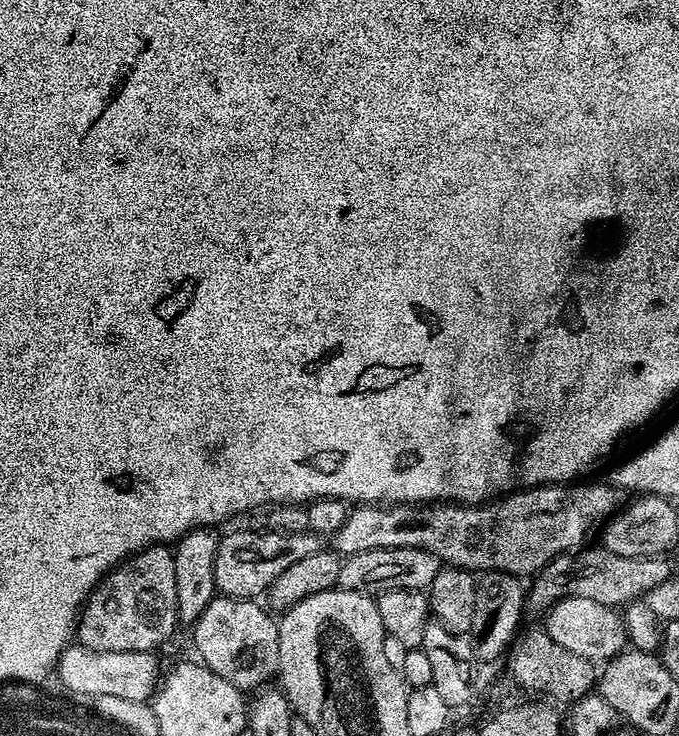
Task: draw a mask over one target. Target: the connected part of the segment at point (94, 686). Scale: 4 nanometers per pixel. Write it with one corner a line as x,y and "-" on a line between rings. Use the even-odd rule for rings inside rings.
79,642
69,643
60,655
58,676
72,692
95,698
102,694
115,694
117,698
147,701
155,693
161,679
157,653
151,652
99,652

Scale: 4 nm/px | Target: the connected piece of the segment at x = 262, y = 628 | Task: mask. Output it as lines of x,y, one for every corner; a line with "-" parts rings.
216,594
212,600
202,610
199,617
197,617
194,627
191,629
192,640
196,643
196,652
199,663
208,667
208,671
218,674
219,680
230,682
233,688
241,690
259,689
261,686
267,685
268,680
273,679
274,673
277,671
278,665
274,653
277,650
277,621
271,620
267,616
269,613
256,605
257,601
252,598
241,598
238,596
226,596
223,594

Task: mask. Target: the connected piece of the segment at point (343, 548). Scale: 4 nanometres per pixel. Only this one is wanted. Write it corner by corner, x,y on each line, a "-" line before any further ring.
580,482
575,486
530,486
525,490
515,491
513,494
505,495
503,498
493,499
491,502
482,504
457,504
455,502
437,502
435,504
361,504
353,507
349,511
348,517
342,522
340,529
337,532
331,533
330,540
332,540
331,547
337,553
343,554
345,557
353,556
359,552
369,552
375,548
417,548
418,550
426,550
430,554
434,554
441,565
451,566
454,568
465,568
467,572
473,574
487,574
490,572
509,572
511,576
518,576
521,578
531,577
533,574
540,574
545,571
544,568
551,560
556,560
559,556
564,556
567,552
575,553
577,550
583,549
589,543
588,539
597,532
603,529
605,525
611,521
612,517
617,512
621,511
622,505
625,503
626,497
625,489
616,487
611,482
605,484
584,484
588,482

